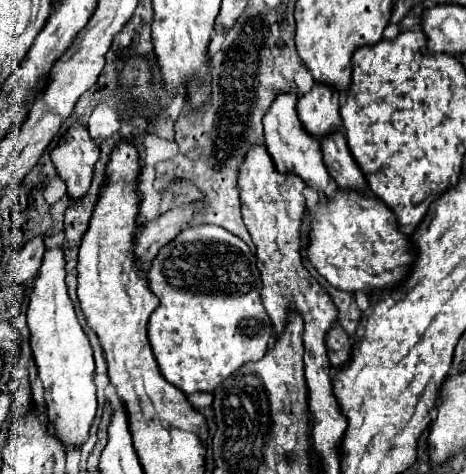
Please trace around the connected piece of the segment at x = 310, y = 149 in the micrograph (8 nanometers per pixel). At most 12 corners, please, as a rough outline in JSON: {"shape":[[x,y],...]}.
{"shape":[[280,95],[264,115],[266,149],[278,173],[326,193],[320,141],[296,115],[298,97]]}

